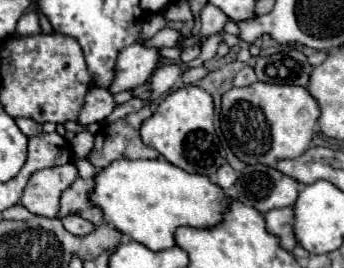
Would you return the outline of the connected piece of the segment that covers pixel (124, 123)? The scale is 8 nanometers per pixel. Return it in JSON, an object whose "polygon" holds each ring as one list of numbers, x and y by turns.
{"polygon":[[143,106,139,112,127,114,125,118,107,124,103,130,95,134,95,146,89,156,89,162,97,170,103,170,111,162,121,158,129,160,159,158,159,152,155,152,155,148,147,148,139,138,141,124,151,116,153,116,151,106]]}

